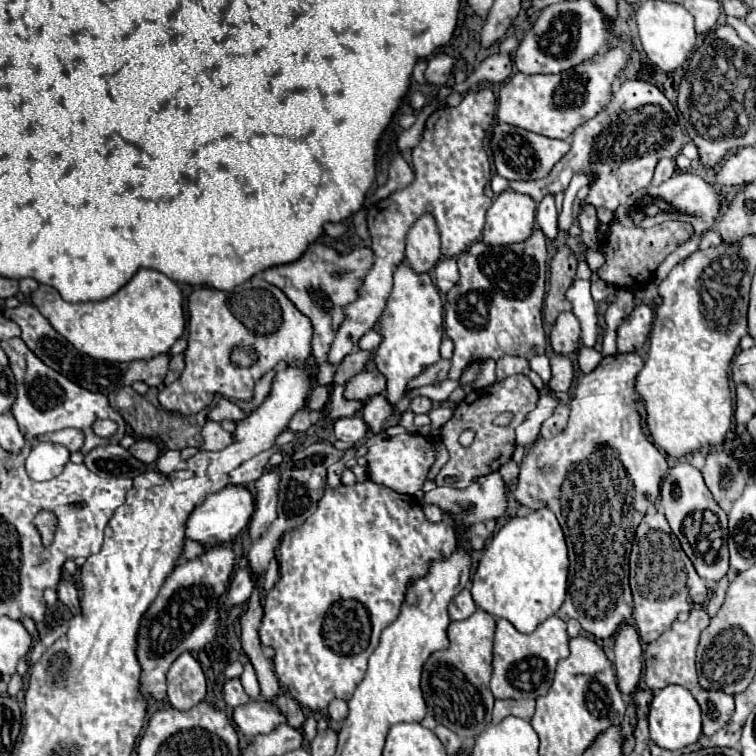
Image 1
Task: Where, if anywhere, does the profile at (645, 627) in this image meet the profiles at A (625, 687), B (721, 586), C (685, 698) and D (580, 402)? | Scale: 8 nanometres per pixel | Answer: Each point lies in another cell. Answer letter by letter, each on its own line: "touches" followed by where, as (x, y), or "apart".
A: touches (638, 633)
B: touches (709, 595)
C: apart
D: touches (629, 564)

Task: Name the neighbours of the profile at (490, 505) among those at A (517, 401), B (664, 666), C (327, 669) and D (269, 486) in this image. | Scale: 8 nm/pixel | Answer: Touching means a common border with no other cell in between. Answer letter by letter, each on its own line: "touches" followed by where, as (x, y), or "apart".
A: touches (487, 474)
B: apart
C: touches (453, 527)
D: apart

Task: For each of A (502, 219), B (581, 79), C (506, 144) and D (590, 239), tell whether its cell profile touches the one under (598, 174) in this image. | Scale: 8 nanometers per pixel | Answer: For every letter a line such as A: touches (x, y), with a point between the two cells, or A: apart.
A: touches (524, 194)
B: touches (598, 111)
C: touches (550, 169)
D: touches (589, 203)

